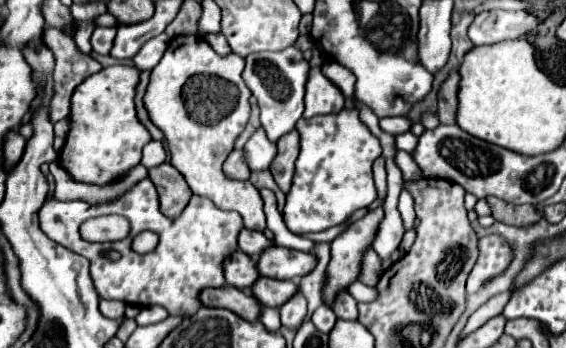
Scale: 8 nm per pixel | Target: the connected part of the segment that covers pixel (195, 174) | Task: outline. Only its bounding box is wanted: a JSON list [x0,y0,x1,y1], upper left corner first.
[144,35,266,231]

